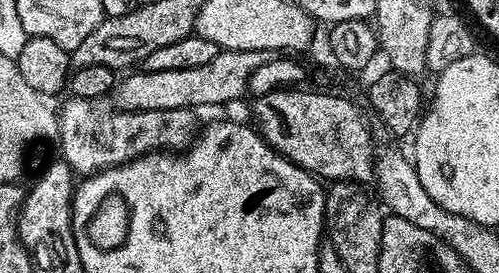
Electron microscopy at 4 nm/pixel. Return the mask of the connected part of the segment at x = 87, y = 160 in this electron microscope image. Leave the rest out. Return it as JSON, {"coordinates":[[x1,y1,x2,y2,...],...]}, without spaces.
{"coordinates":[[67,97,59,111,59,120,55,123,55,135,59,138,59,151,62,162,71,166,72,172,86,177,103,171,107,167,120,167,133,159,140,159,157,151,182,153,195,142,201,131,201,122,194,110,189,108,169,109,159,112,123,111,107,101,98,99,77,99]]}

